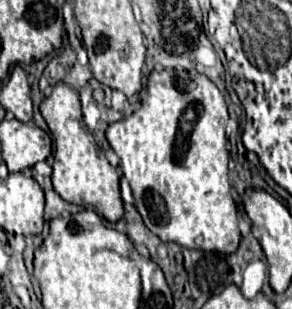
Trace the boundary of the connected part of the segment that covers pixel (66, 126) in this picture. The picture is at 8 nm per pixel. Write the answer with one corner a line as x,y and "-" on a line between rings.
60,82
54,86
52,94
40,104
40,112
50,128
50,134
56,147
54,166
52,166
54,190
66,202
76,204
76,206
90,206
90,208
98,210
108,222
112,222
112,224
118,222
124,216
118,174
110,166
104,152
98,148
90,130
86,128
82,112
80,112
78,94

